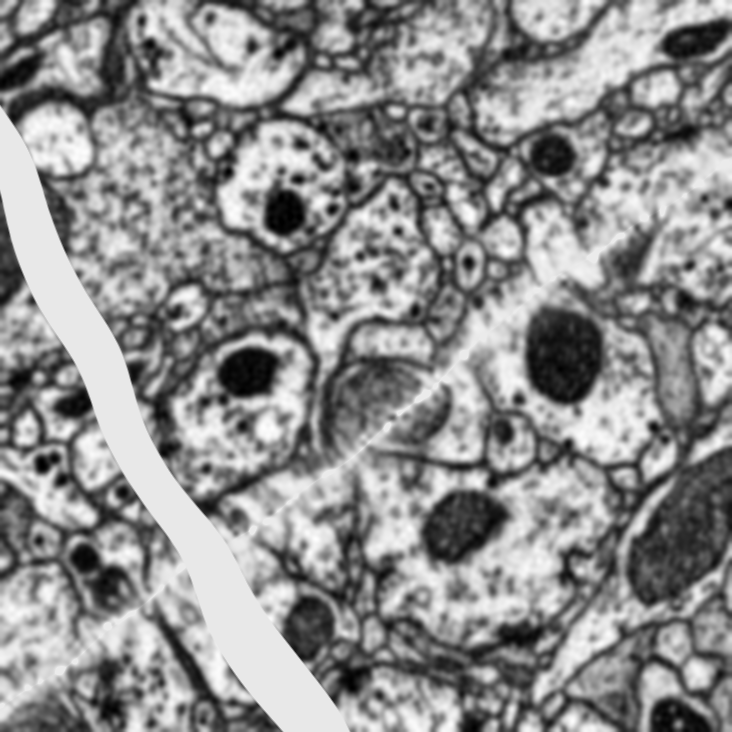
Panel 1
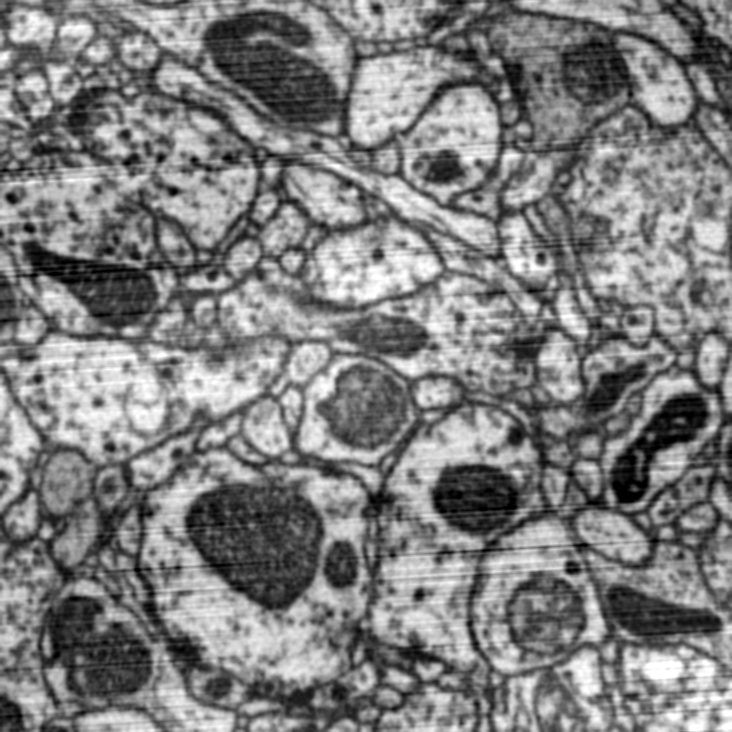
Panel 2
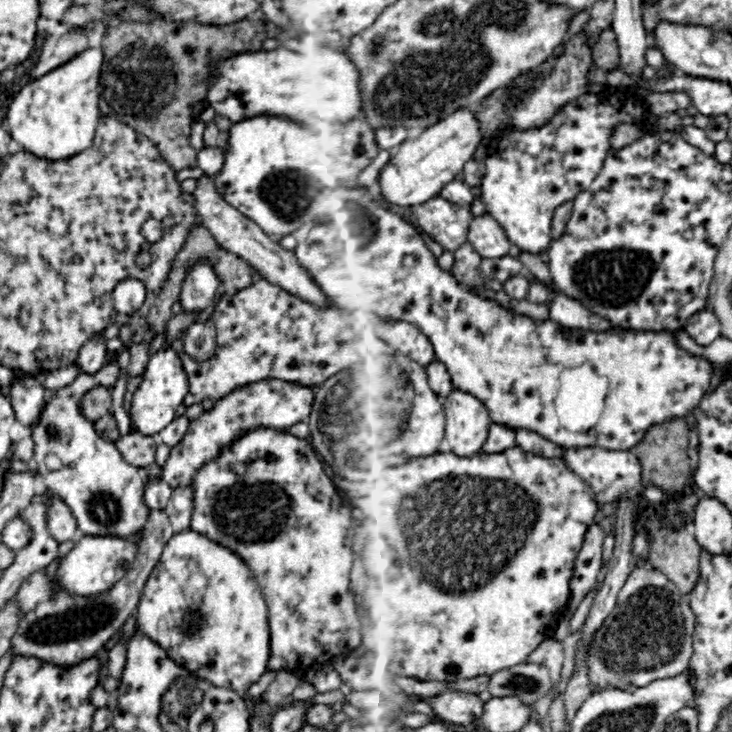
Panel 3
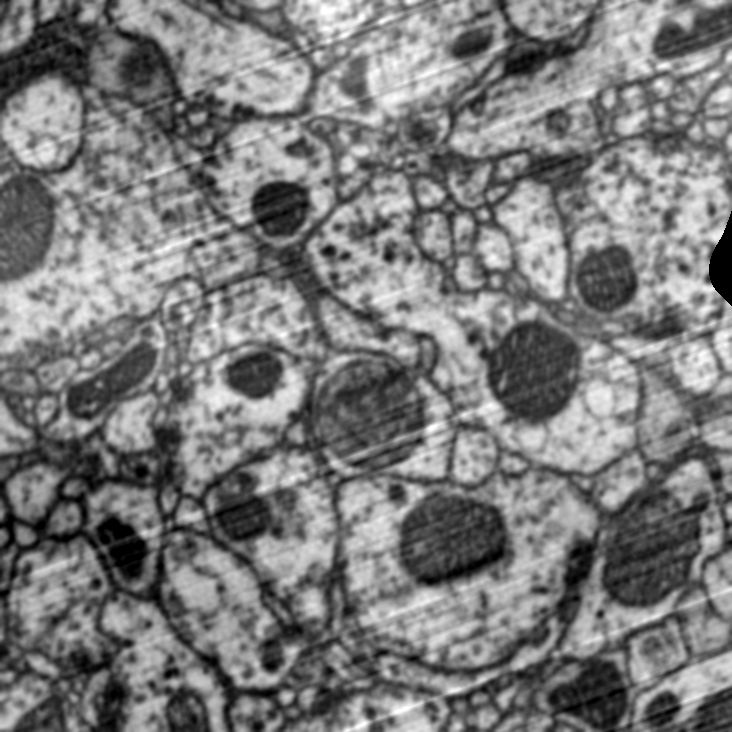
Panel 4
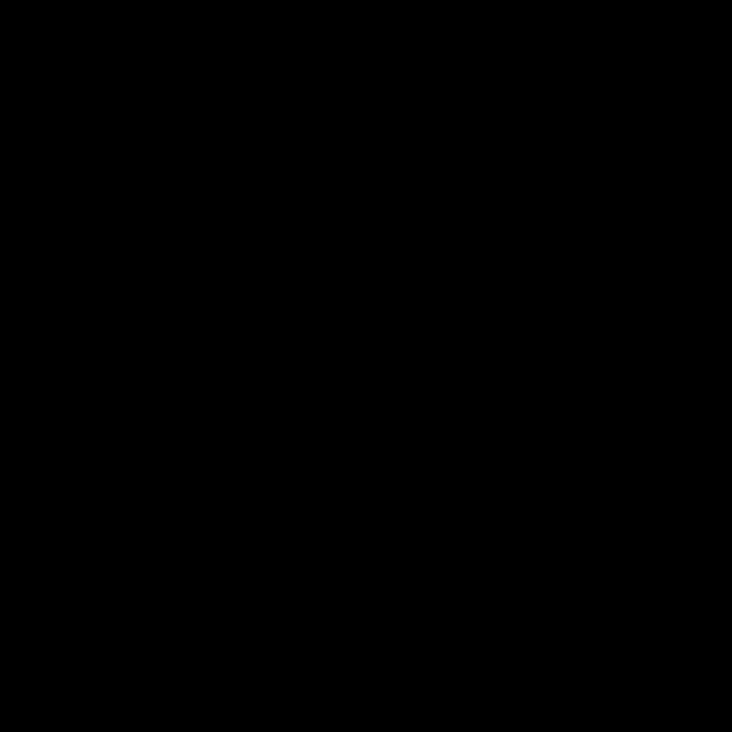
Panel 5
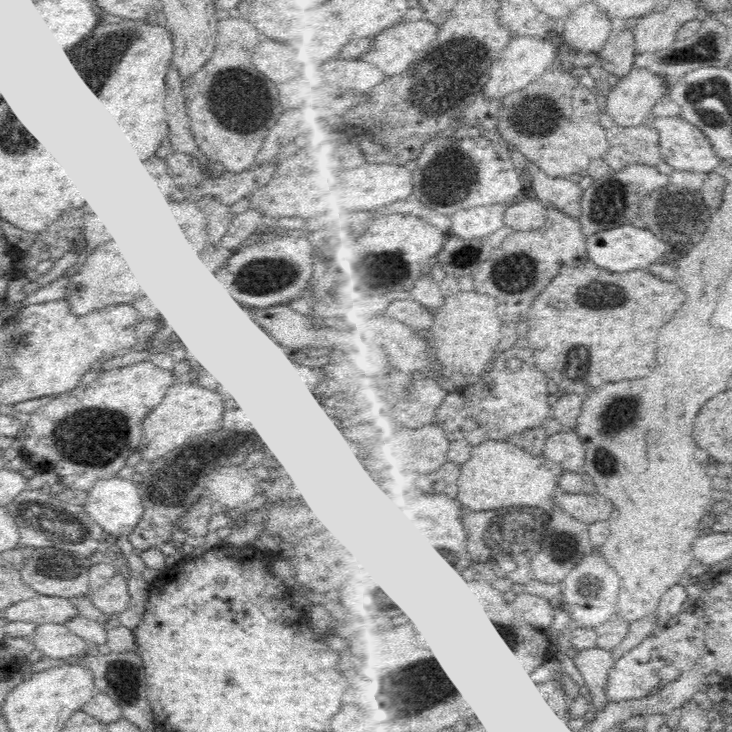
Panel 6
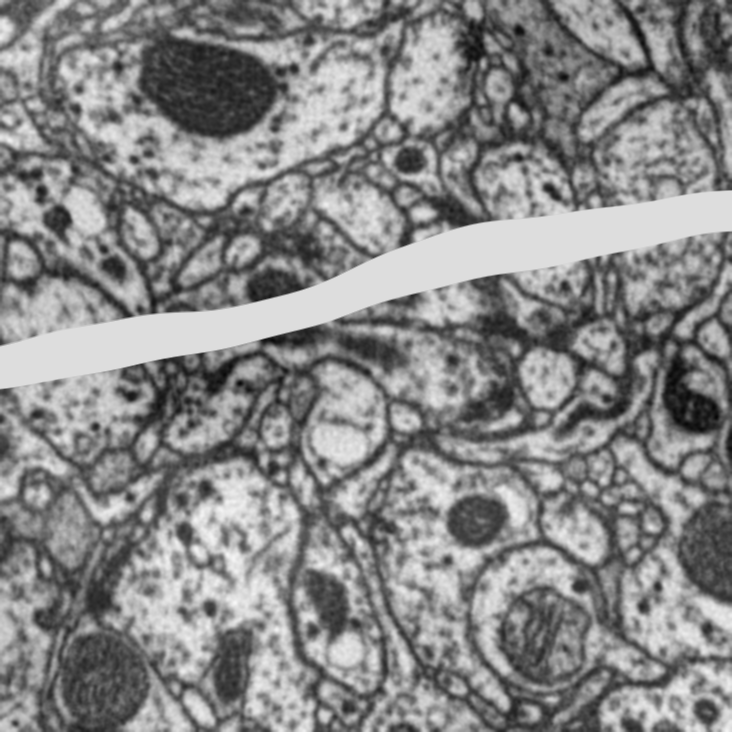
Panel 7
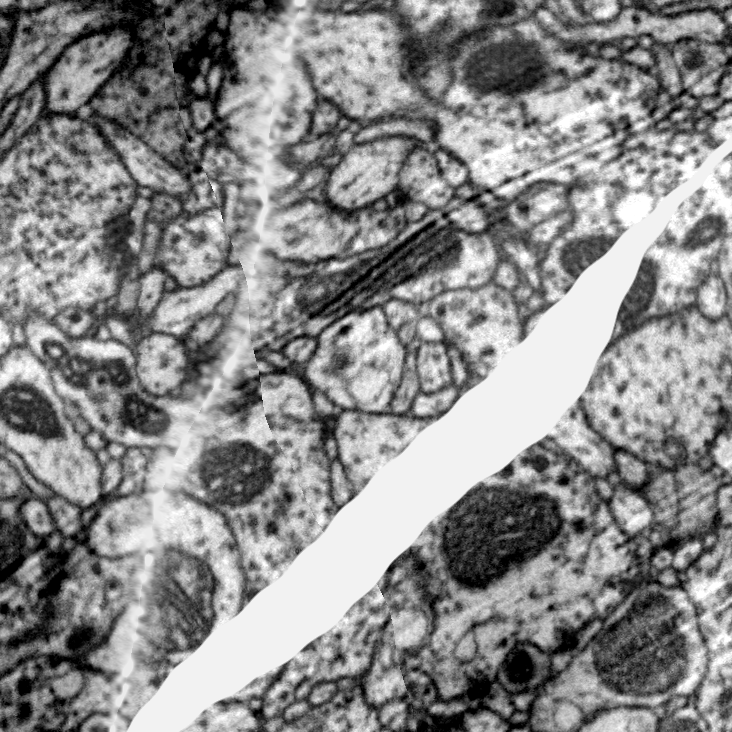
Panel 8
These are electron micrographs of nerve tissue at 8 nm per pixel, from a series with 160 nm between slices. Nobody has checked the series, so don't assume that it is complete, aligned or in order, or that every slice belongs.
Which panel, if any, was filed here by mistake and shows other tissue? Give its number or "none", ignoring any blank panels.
6

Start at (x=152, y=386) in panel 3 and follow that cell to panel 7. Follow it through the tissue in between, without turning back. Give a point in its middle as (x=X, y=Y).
(x=548, y=378)

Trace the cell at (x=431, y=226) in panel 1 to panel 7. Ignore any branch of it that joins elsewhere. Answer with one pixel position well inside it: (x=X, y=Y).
(x=286, y=198)

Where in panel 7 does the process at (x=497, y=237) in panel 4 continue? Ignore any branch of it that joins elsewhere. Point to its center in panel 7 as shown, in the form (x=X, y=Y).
(x=244, y=247)

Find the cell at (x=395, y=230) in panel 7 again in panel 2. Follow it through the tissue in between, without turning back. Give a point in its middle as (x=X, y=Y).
(x=329, y=201)

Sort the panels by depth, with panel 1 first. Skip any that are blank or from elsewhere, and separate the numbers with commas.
1, 4, 3, 2, 8, 7

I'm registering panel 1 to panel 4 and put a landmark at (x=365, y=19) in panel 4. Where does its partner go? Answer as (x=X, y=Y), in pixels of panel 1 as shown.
(x=374, y=16)

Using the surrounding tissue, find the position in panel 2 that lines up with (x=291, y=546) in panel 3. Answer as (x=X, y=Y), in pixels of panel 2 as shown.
(x=441, y=535)

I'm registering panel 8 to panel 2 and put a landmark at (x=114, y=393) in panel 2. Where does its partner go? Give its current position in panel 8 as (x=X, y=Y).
(x=642, y=393)

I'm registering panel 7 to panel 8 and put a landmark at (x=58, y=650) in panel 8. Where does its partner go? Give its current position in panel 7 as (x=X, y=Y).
(x=669, y=651)

